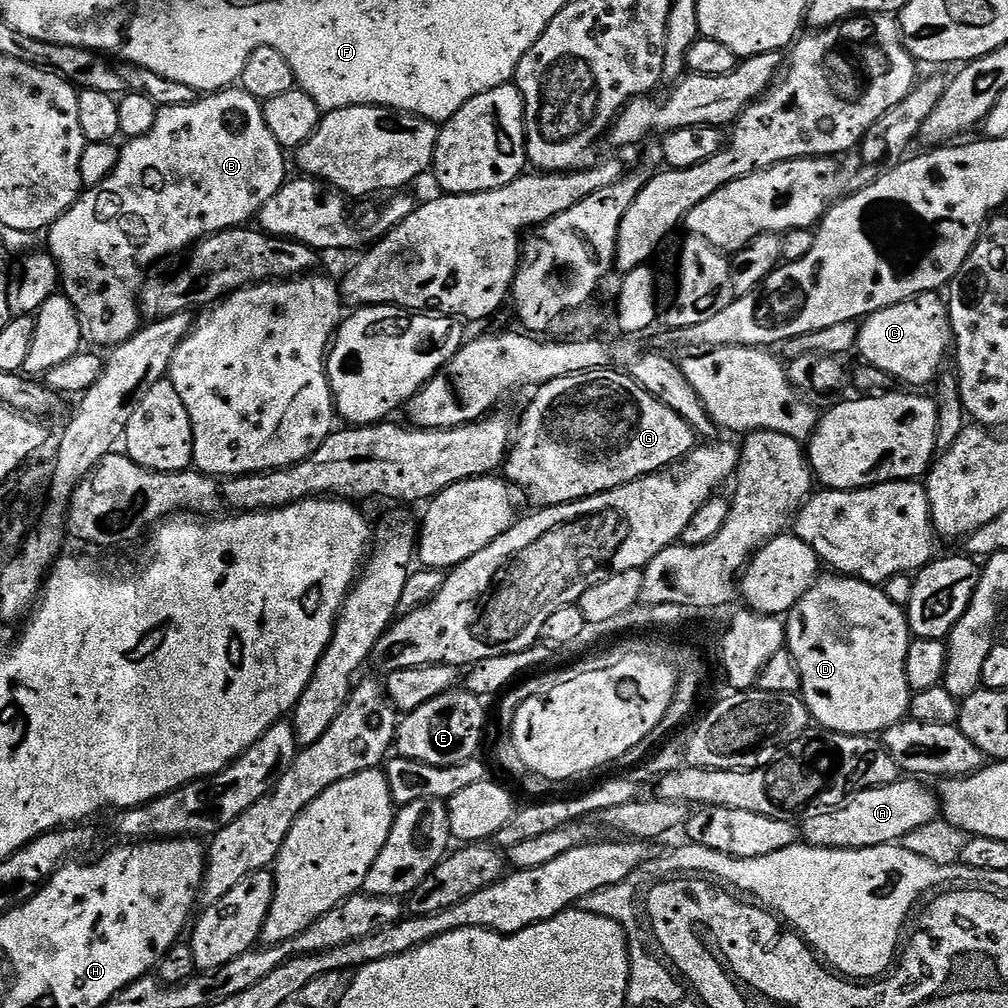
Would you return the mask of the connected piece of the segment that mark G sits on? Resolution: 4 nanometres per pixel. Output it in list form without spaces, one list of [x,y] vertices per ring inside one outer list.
[[[615,367],[595,368],[589,372],[579,372],[578,374],[570,374],[562,378],[554,378],[535,389],[536,397],[529,402],[528,409],[525,410],[524,417],[520,420],[520,433],[518,431],[515,433],[514,443],[511,445],[510,451],[502,465],[503,479],[519,489],[521,493],[528,492],[529,498],[534,502],[533,505],[569,504],[599,492],[609,492],[618,486],[638,479],[640,476],[656,474],[669,466],[675,465],[683,460],[693,448],[697,447],[698,437],[695,430],[681,416],[674,414],[674,410],[670,410],[670,406],[662,406],[662,402],[658,402],[658,398],[646,394],[646,390],[642,390],[642,386],[638,386],[638,382],[634,382],[627,371],[616,371]]]

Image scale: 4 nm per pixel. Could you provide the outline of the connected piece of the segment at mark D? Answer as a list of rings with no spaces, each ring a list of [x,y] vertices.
[[[843,574],[821,575],[812,583],[810,590],[806,590],[806,594],[802,594],[800,601],[795,604],[792,611],[787,613],[786,616],[786,651],[794,658],[794,662],[798,668],[798,674],[800,675],[799,695],[808,708],[809,717],[815,723],[817,720],[820,723],[817,725],[821,729],[830,732],[841,732],[842,734],[850,734],[851,736],[881,734],[888,727],[894,726],[909,715],[910,705],[914,695],[906,682],[906,654],[908,653],[909,643],[910,633],[908,631],[908,617],[905,609],[894,606],[894,602],[890,602],[890,598],[886,598],[883,587],[867,584],[865,580],[858,580]]]

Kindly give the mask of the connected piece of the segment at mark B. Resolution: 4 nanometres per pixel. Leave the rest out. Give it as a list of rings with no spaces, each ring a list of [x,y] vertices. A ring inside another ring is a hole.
[[[239,86],[205,95],[203,98],[197,99],[195,104],[159,109],[154,118],[154,126],[150,128],[150,134],[128,140],[125,145],[120,148],[118,166],[114,168],[110,178],[106,178],[106,182],[98,182],[98,186],[81,191],[80,198],[74,202],[74,206],[61,214],[46,232],[46,237],[48,236],[47,251],[51,252],[56,260],[56,265],[60,267],[63,295],[67,296],[69,302],[75,306],[76,313],[80,316],[80,322],[84,325],[87,339],[93,340],[96,344],[108,344],[107,346],[126,342],[142,326],[138,297],[141,288],[144,287],[146,273],[140,269],[140,264],[152,264],[155,260],[164,260],[167,256],[174,255],[175,252],[182,251],[181,253],[183,253],[206,236],[212,236],[216,232],[225,232],[227,228],[247,225],[249,223],[247,220],[255,221],[259,217],[262,206],[266,206],[266,202],[270,202],[270,198],[274,198],[280,187],[286,182],[286,175],[284,176],[285,149],[281,148],[278,138],[274,138],[274,134],[270,134],[270,126],[266,126],[261,101],[246,94],[244,89]]]

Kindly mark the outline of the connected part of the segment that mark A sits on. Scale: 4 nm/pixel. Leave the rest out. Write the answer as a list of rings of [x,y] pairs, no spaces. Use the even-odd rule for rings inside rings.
[[[901,778],[893,784],[867,788],[848,797],[839,808],[813,812],[802,820],[803,843],[813,848],[873,848],[903,841],[910,830],[937,819],[938,804],[916,778]]]

